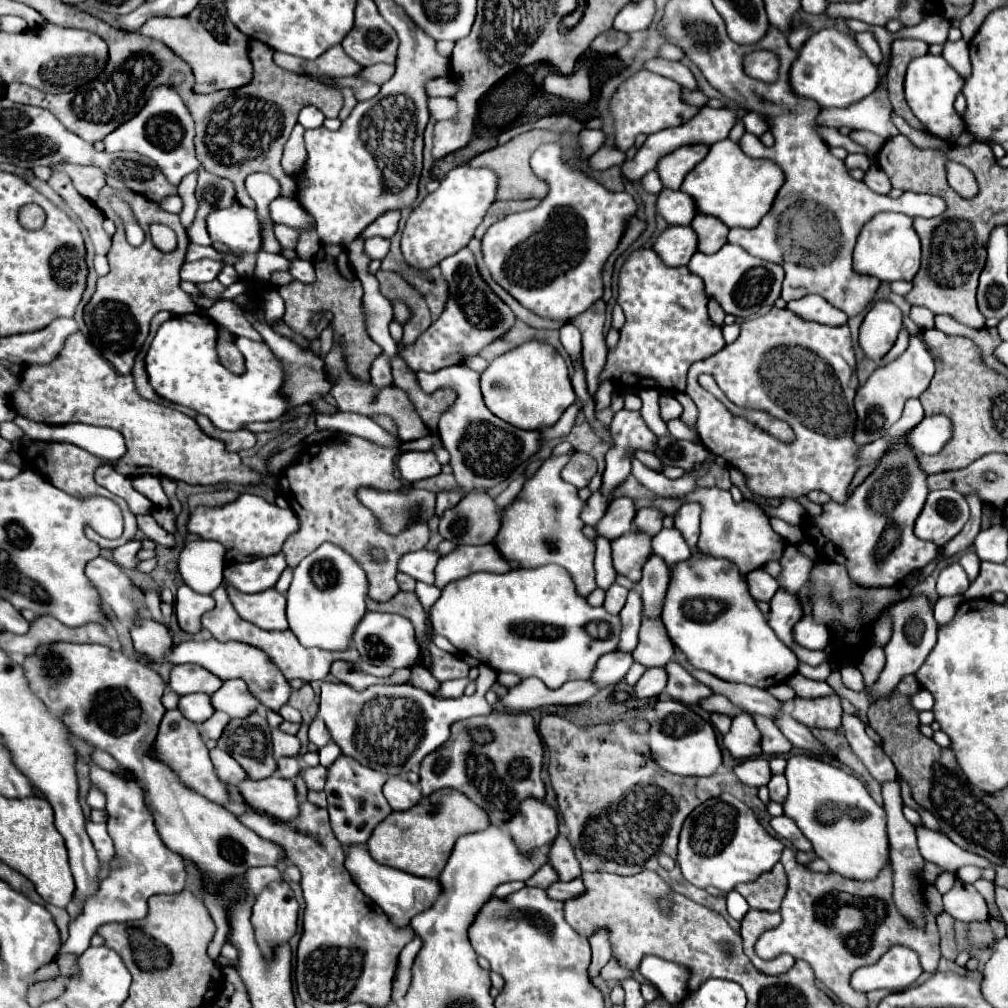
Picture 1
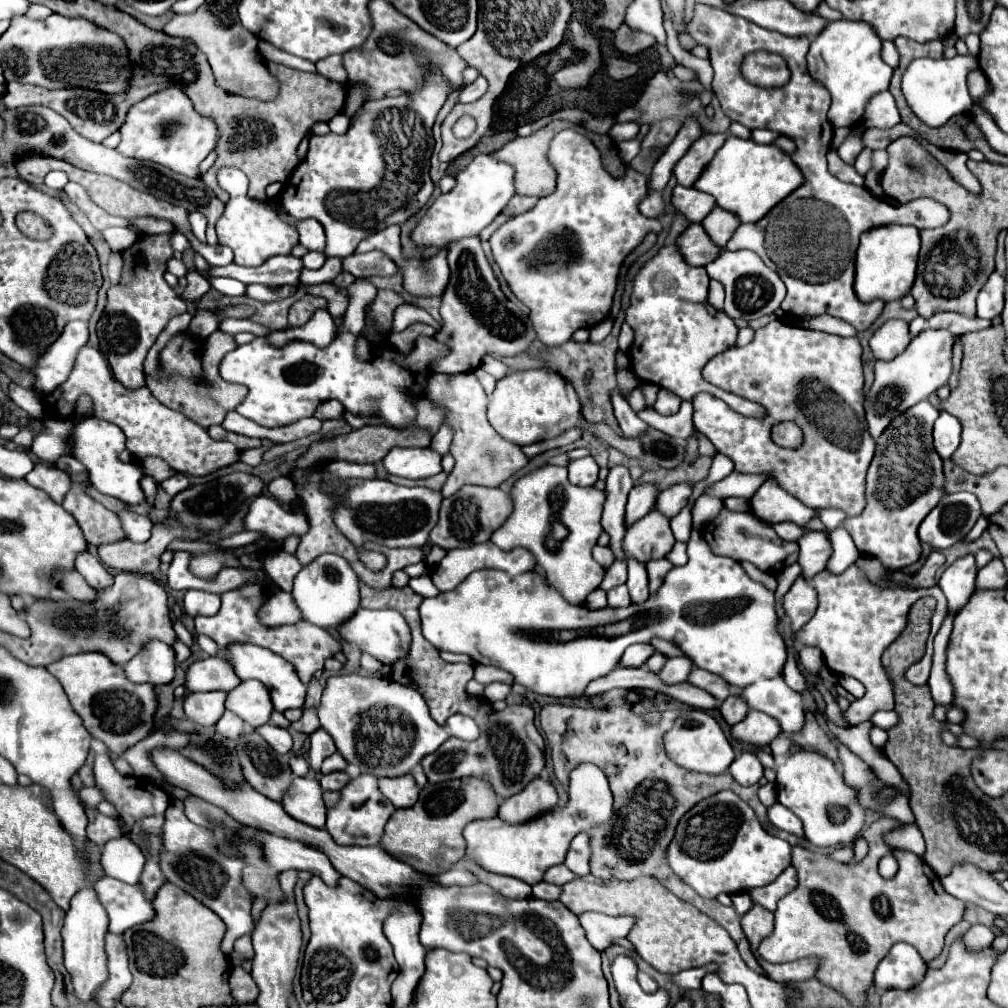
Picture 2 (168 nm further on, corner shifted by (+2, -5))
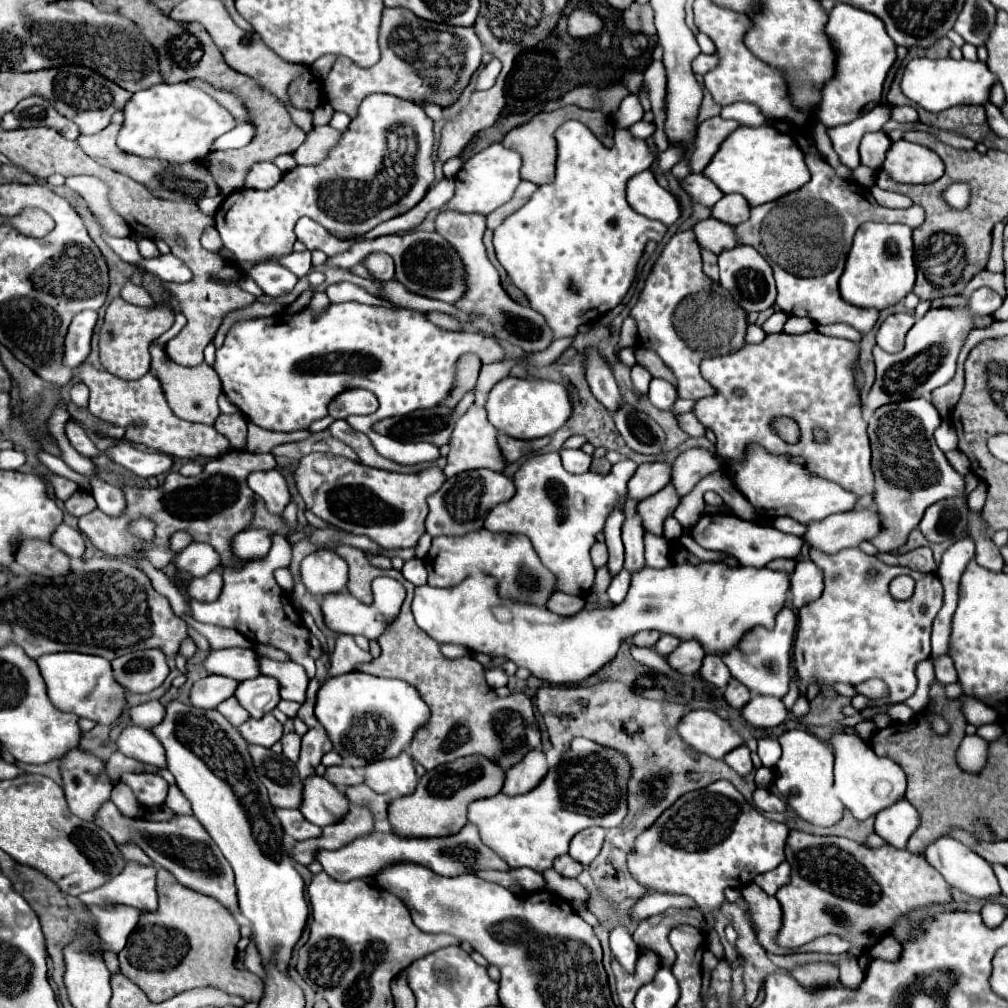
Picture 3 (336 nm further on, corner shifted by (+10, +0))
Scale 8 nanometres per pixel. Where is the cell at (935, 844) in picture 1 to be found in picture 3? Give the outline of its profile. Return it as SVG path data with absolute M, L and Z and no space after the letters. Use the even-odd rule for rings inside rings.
M850 733L834 735L830 739L830 747L836 757L834 789L838 793L838 799L844 803L846 809L852 811L856 819L868 819L886 809L886 805L892 805L904 797L906 775L898 763L888 757L878 757L872 747L868 747L868 743Z

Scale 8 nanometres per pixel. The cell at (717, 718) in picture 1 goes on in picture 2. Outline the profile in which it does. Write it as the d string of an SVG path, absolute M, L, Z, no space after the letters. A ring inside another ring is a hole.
M728 696L720 706L720 714L728 726L738 724L746 716L746 712L748 712L748 708L744 708L744 700L738 696Z

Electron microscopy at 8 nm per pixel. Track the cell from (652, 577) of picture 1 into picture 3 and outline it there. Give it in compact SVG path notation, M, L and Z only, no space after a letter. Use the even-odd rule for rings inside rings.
M646 533L644 535L644 545L646 545L644 557L646 557L646 565L648 567L662 569L662 567L672 565L672 561L670 561L670 547L668 547L668 541L664 537Z

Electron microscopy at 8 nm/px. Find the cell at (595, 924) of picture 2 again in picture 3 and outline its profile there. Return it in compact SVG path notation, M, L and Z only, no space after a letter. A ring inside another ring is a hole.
M654 893L654 895L644 895L642 899L638 899L638 903L632 907L632 917L636 919L646 919L652 915L660 915L670 907L686 907L686 909L694 909L696 903L692 897L688 895L662 895L662 893Z

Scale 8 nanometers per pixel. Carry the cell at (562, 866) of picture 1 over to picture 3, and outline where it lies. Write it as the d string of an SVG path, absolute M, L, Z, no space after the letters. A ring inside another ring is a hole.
M588 827L580 831L570 843L570 855L582 865L590 865L592 859L596 859L596 855L602 849L604 837L606 837L606 829L600 827Z

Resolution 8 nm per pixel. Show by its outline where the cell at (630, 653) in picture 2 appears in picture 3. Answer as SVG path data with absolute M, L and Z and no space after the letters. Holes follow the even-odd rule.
M640 631L632 637L632 641L640 647L654 647L656 641L660 639L660 633L658 631Z

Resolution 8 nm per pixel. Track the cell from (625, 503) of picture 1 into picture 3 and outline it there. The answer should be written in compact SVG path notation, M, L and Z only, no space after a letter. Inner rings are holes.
M656 461L638 465L636 473L628 483L628 497L642 501L660 491L662 487L666 487L670 483L670 477L672 477L672 463Z

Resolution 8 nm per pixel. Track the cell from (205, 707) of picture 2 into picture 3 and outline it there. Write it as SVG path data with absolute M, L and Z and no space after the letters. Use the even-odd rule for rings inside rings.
M208 675L194 683L190 691L190 703L200 709L216 709L224 699L232 697L240 681L224 675Z

